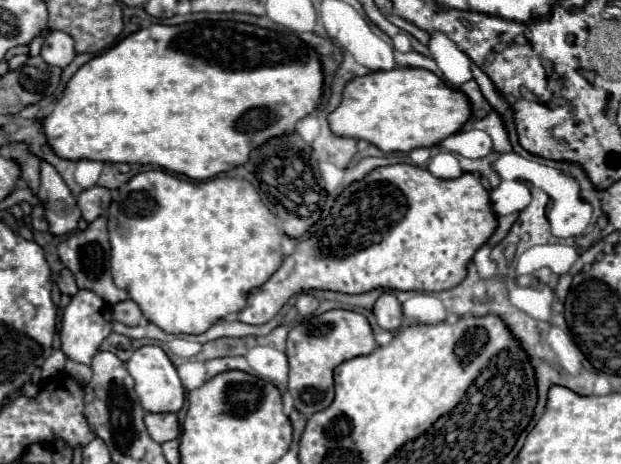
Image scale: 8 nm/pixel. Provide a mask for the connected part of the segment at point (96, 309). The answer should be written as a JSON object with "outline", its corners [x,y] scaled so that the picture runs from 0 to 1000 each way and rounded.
{"outline":[[[130,623],[114,640],[114,653],[101,670],[101,700],[98,700],[98,756],[108,774],[143,787],[150,765],[159,756],[166,731],[179,718],[182,700],[182,670],[172,649],[166,649],[153,627]]]}

